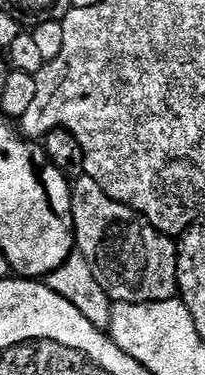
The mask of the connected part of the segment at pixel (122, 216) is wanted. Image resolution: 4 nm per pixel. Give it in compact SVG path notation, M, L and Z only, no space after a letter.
M86 176L74 179L71 188L71 228L75 231L77 253L88 262L97 284L104 289L112 303L120 302L164 302L176 297L179 284L179 255L174 237L154 230L134 210L110 198L97 184L97 180Z

